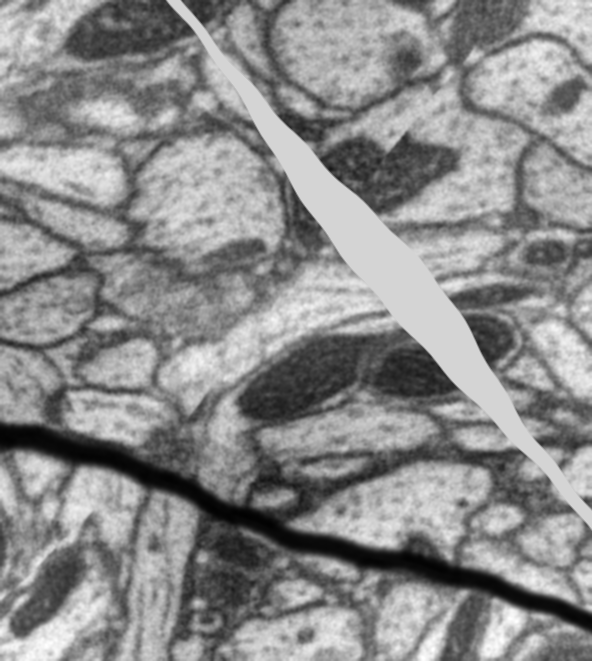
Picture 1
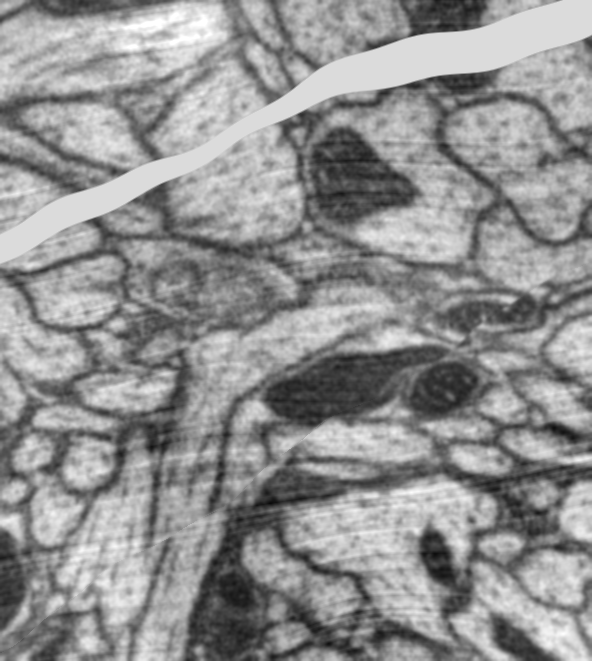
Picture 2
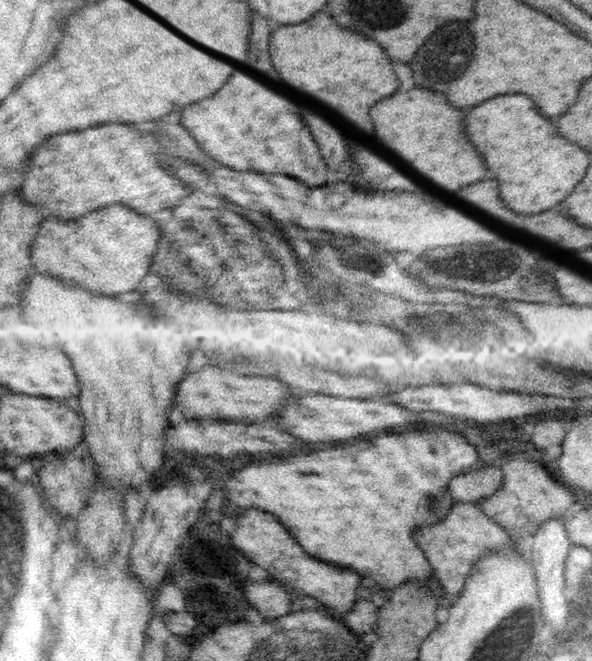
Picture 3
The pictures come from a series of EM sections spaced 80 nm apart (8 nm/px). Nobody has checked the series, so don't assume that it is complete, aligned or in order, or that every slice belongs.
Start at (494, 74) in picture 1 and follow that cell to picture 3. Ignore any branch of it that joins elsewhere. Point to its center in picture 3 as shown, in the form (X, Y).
(537, 174)

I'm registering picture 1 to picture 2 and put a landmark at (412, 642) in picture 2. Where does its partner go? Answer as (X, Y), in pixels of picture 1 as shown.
(409, 581)

